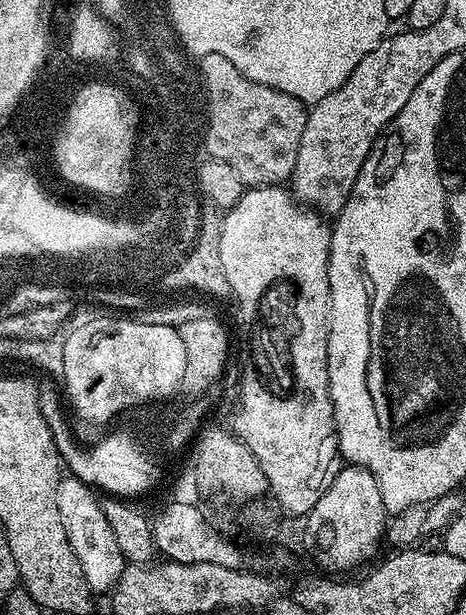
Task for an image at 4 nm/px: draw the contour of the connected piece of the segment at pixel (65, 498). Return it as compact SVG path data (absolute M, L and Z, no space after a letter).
M63 478L56 490L56 506L60 512L61 522L64 524L65 534L80 560L81 570L91 590L97 588L110 589L116 583L125 567L123 552L118 548L113 530L106 520L106 516L98 499L91 497L88 485L82 480Z

